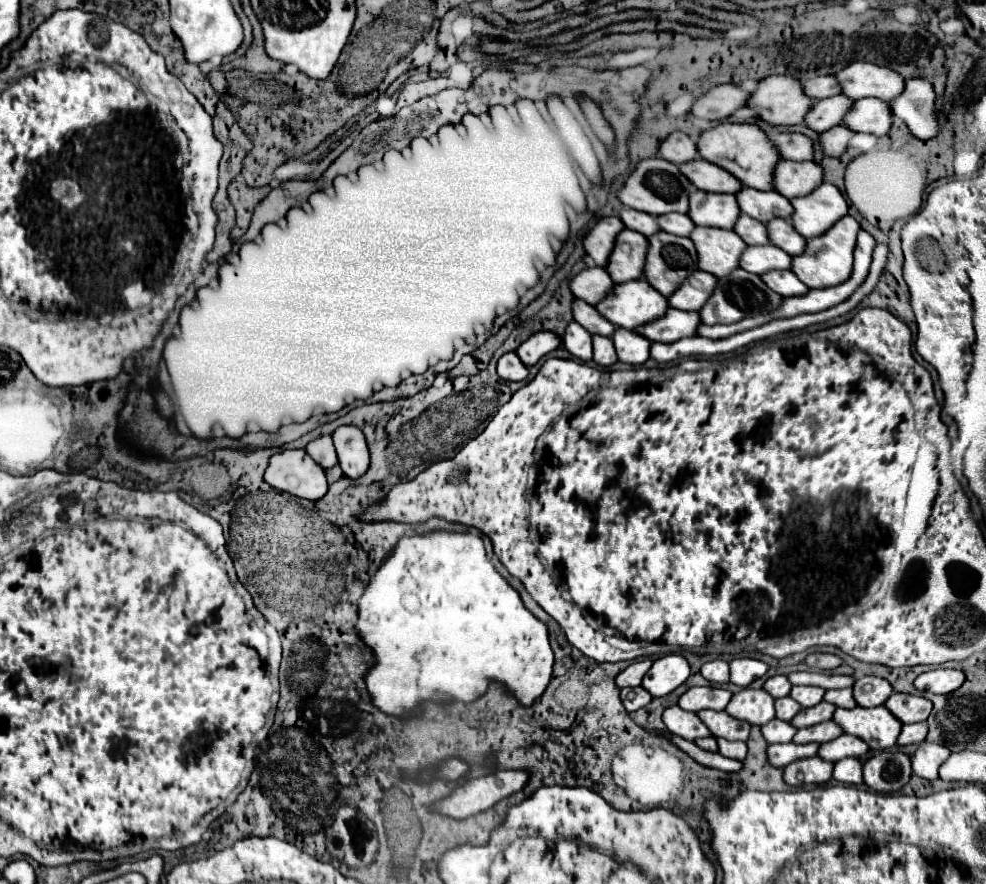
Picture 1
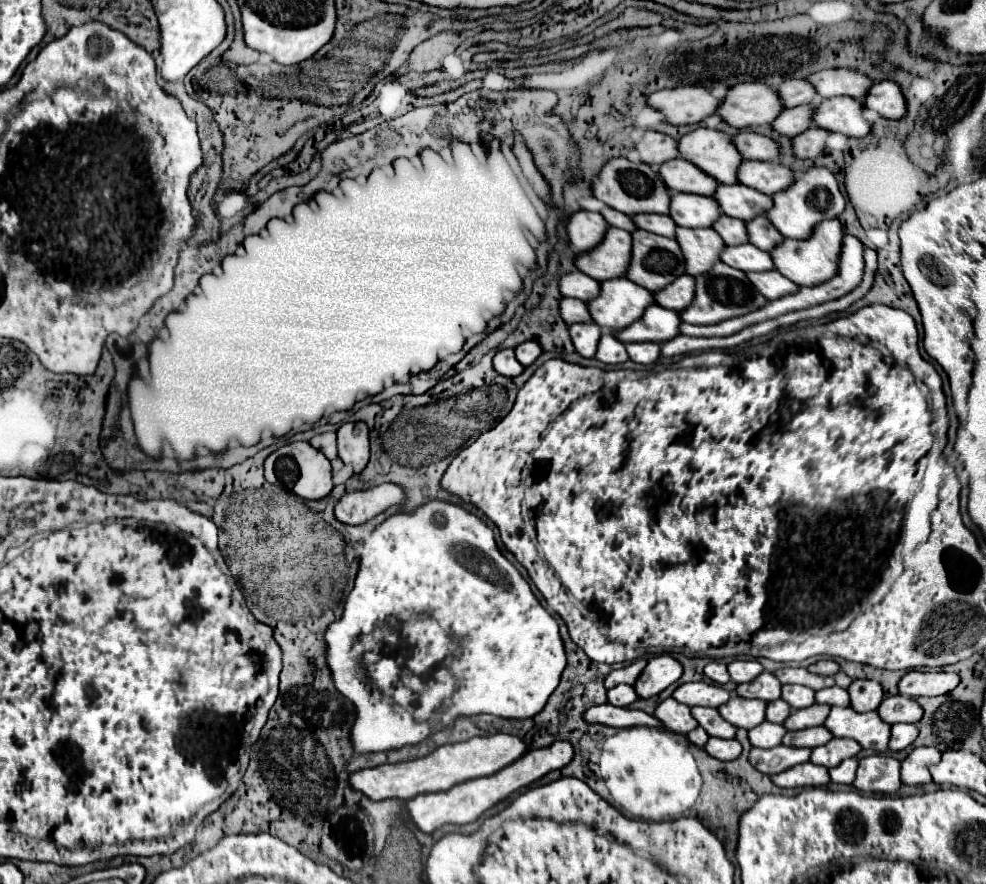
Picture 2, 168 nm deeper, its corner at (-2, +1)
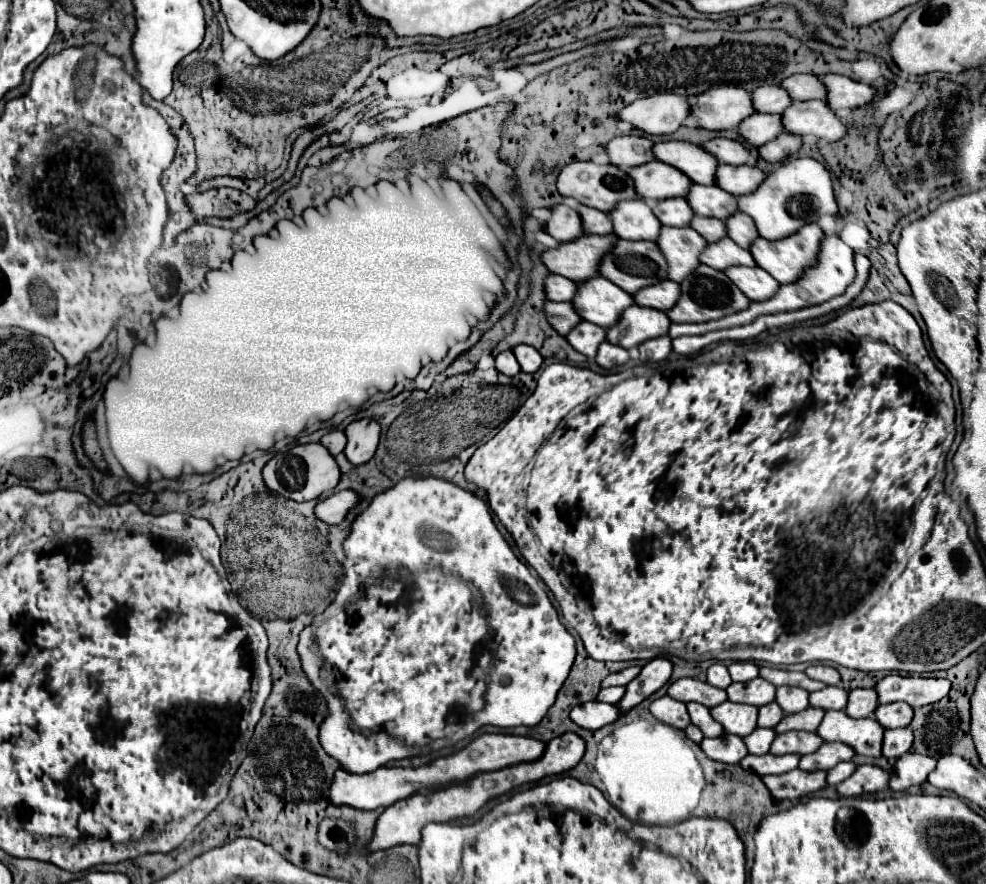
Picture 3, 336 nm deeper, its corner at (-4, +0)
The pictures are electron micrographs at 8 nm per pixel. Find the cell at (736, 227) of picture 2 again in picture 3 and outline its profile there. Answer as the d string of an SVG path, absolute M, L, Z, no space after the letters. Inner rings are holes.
M693 217L689 223L691 229L695 229L699 235L703 235L703 239L707 243L715 243L723 237L727 237L725 233L725 223L721 219L709 219L709 217Z

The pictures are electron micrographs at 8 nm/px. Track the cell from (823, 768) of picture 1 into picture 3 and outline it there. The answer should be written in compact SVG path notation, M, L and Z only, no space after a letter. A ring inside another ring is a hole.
M793 769L783 775L767 775L763 777L763 783L775 795L775 799L801 799L803 795L815 793L825 787L825 773L815 771L807 773L801 769Z

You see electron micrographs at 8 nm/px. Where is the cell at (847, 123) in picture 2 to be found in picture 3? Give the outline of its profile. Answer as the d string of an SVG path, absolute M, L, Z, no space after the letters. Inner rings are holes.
M795 101L781 113L783 129L793 135L815 135L825 141L837 141L847 127L835 117L827 101Z

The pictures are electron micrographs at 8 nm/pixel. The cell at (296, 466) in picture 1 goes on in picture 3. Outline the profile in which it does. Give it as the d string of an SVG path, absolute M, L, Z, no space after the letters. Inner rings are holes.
M321 443L295 445L287 453L275 453L273 459L263 467L263 481L269 491L279 493L293 501L311 501L319 499L327 491L333 491L339 483L339 465L335 457Z

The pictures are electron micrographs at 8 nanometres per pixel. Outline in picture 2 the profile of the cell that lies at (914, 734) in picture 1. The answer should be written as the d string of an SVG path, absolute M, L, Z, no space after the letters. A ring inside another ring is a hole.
M895 724L895 726L891 728L889 748L895 750L895 752L897 752L897 750L903 750L903 748L907 748L909 744L915 742L917 734L919 734L919 728L917 728L915 724Z

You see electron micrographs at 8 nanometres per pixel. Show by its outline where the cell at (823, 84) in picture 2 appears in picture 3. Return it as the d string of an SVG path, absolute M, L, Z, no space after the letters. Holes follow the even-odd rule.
M791 75L783 79L783 89L791 95L793 101L809 101L809 99L823 99L827 95L825 87L817 79L817 75Z

